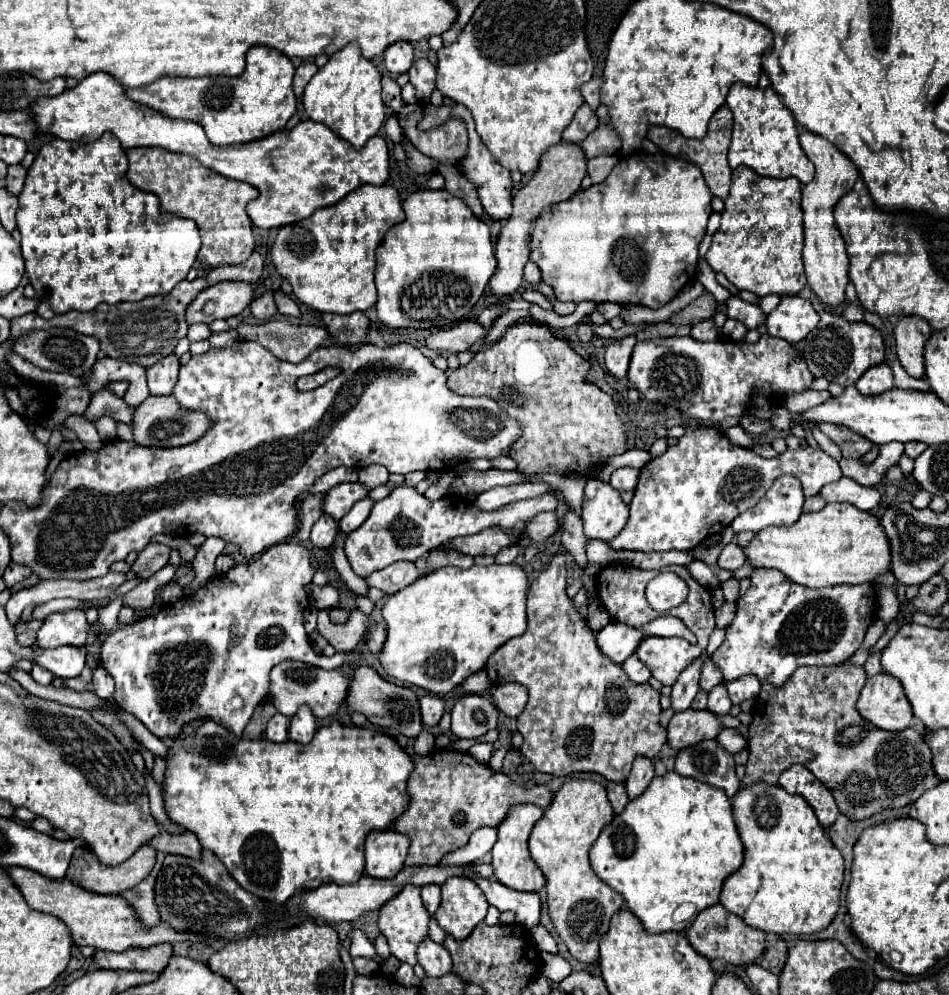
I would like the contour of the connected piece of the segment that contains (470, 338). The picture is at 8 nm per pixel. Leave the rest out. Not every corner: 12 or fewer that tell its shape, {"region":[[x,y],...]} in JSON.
{"region":[[473,320],[431,334],[433,350],[465,352],[493,330]]}

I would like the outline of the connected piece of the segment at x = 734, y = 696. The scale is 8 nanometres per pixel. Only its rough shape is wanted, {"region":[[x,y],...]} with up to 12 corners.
{"region":[[741,676],[725,686],[733,704],[755,698],[757,676]]}

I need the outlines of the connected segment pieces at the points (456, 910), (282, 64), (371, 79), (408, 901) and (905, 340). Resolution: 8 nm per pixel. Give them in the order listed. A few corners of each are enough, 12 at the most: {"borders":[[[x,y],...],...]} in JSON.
{"borders":[[[453,876],[441,886],[439,926],[463,940],[485,918],[477,882]],[[267,46],[241,76],[163,76],[127,88],[209,142],[253,142],[297,108],[295,66]],[[347,44],[305,86],[311,120],[359,150],[385,120],[381,74]],[[419,886],[379,908],[391,954],[415,966],[431,918]],[[899,316],[893,338],[901,366],[923,376],[923,346],[931,326]]]}

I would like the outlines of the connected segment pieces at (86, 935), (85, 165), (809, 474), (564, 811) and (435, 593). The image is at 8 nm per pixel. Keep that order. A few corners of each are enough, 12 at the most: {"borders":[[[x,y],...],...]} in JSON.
{"borders":[[[5,868],[29,908],[53,914],[77,946],[123,952],[199,940],[145,930],[121,896]],[[111,132],[55,138],[17,210],[55,314],[185,280],[197,224],[129,184]],[[685,428],[639,476],[615,550],[693,550],[777,476],[839,480],[819,448],[763,458]],[[571,778],[537,822],[549,916],[597,962],[623,896],[587,858],[611,818],[605,788]],[[519,564],[439,568],[383,606],[385,672],[447,694],[527,628]]]}

